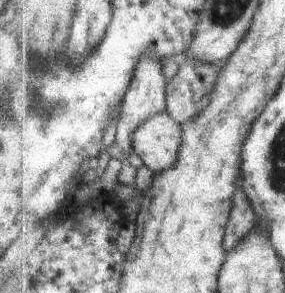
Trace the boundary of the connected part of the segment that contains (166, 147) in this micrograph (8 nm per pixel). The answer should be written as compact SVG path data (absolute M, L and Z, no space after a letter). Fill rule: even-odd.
M168 110L161 112L136 131L135 152L155 173L171 169L183 148L183 127Z

